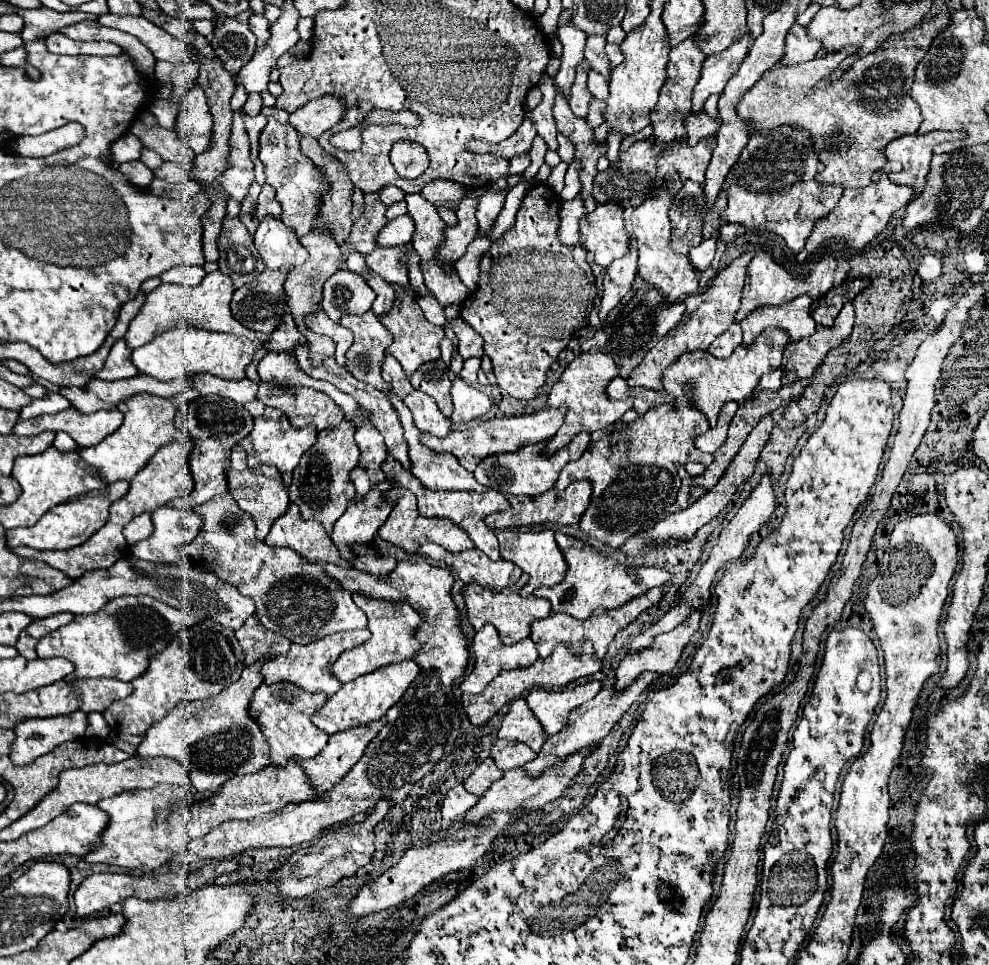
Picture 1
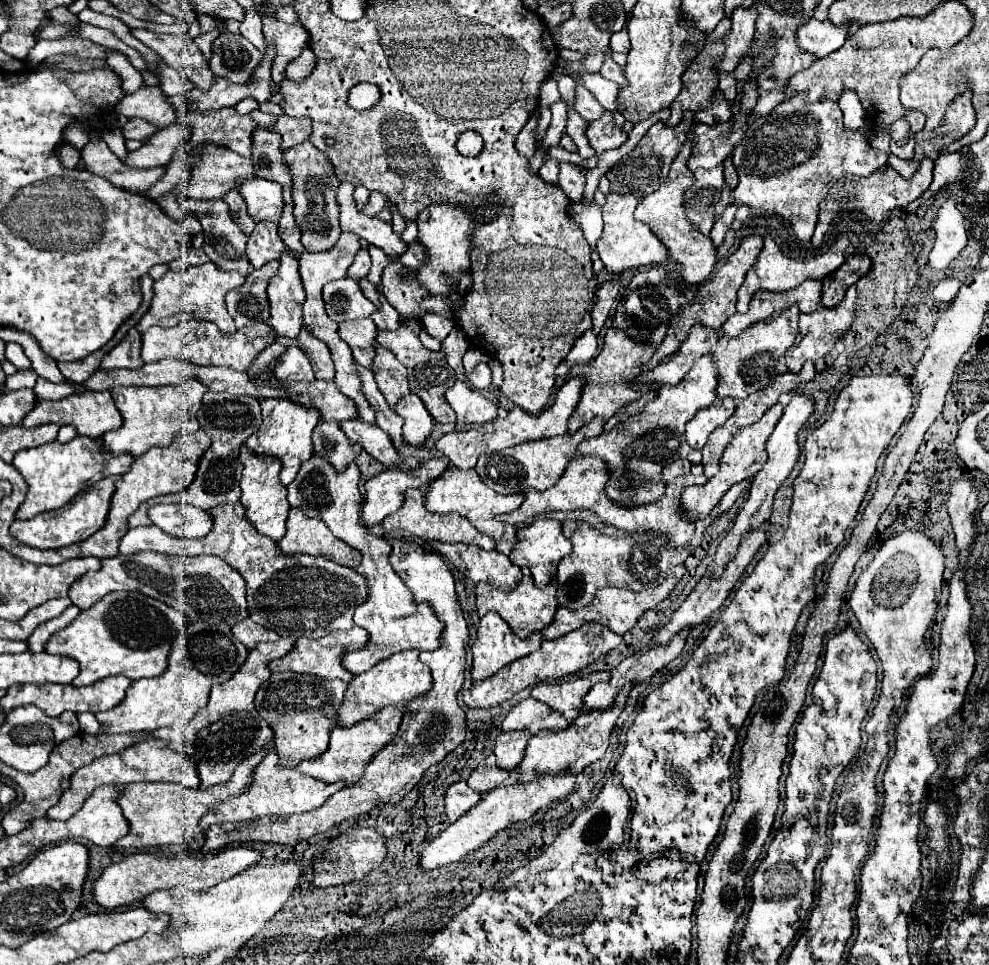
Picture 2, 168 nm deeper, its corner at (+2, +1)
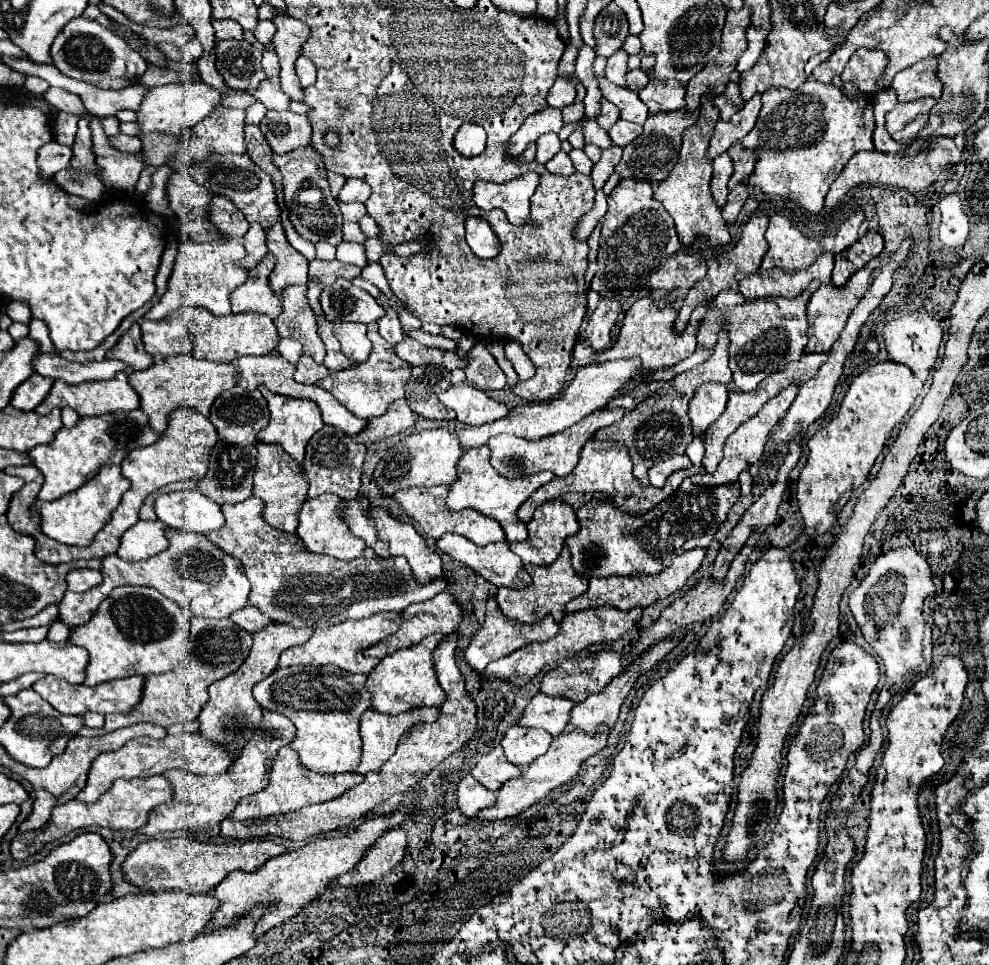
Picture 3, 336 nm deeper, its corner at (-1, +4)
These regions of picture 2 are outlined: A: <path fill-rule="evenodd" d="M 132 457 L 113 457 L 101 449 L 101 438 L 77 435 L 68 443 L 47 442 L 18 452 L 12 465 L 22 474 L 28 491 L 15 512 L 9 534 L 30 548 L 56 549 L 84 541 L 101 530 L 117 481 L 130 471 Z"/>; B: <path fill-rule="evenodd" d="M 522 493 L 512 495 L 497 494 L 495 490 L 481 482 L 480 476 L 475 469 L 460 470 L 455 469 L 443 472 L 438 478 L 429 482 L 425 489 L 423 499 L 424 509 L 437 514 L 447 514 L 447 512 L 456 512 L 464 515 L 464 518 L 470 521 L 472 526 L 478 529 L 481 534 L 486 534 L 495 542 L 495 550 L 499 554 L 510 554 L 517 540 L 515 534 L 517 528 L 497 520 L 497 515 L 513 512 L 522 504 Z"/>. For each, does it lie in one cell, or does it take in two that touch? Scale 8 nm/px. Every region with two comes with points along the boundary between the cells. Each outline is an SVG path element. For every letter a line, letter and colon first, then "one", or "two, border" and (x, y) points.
A: two, border (120, 477), (104, 477), (60, 507), (41, 511), (26, 519), (15, 519)
B: one

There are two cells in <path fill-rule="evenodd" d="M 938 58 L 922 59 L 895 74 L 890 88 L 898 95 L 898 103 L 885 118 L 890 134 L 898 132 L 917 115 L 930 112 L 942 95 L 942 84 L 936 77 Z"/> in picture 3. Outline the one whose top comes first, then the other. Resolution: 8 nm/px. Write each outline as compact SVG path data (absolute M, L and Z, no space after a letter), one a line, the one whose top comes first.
M938 58L922 59L915 65L895 74L890 88L898 95L898 102L916 101L931 96L935 100L942 95L942 84L936 77Z
M931 96L922 97L922 99L917 99L916 101L898 102L885 118L884 125L887 131L890 134L898 132L907 122L915 119L917 115L930 112L934 103L936 103L936 100Z

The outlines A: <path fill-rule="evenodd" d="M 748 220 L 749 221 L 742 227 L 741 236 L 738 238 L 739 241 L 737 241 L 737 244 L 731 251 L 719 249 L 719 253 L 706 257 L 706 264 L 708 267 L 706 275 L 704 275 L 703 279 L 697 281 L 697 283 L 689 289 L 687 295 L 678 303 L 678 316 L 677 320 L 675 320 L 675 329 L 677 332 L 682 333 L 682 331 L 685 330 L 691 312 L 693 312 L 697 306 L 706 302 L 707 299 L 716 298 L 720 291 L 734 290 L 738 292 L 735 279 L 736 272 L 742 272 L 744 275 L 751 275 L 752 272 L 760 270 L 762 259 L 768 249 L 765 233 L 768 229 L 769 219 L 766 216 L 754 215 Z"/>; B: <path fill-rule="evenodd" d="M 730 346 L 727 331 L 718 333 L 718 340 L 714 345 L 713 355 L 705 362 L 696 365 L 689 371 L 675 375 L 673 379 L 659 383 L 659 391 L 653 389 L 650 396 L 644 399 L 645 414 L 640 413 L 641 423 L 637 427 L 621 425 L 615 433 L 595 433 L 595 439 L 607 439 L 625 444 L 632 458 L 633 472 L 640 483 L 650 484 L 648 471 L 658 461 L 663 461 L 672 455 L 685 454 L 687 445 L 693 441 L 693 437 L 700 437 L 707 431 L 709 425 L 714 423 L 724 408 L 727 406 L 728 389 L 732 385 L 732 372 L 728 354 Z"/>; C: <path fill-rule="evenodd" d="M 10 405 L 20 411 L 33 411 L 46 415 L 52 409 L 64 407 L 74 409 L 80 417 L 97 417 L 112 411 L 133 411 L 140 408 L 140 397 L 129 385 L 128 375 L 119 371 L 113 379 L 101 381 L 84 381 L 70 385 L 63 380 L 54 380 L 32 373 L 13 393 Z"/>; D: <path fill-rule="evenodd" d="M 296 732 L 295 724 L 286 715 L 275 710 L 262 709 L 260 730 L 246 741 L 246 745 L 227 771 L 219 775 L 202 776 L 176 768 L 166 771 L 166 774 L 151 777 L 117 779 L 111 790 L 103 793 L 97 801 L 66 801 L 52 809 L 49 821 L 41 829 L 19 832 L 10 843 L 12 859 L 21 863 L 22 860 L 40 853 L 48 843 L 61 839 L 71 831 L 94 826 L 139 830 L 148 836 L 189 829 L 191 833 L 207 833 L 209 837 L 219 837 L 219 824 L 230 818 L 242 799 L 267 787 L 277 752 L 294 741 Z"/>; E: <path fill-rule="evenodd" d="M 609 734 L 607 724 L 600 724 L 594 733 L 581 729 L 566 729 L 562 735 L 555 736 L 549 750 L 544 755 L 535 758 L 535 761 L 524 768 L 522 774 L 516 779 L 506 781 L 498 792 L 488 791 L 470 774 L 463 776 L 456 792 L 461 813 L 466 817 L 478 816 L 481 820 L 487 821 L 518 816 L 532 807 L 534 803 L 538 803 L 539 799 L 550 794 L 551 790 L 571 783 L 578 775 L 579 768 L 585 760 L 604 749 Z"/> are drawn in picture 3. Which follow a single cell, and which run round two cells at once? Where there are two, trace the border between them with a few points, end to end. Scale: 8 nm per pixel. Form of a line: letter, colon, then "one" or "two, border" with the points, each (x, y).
A: one
B: two, border (730, 385), (708, 381), (702, 382), (693, 391), (687, 406), (687, 418), (693, 436)
C: two, border (54, 380), (45, 398), (35, 409)
D: two, border (166, 774), (173, 785), (171, 800), (158, 804), (149, 813), (143, 826), (138, 829)
E: two, border (497, 792), (494, 804), (481, 810), (478, 815)

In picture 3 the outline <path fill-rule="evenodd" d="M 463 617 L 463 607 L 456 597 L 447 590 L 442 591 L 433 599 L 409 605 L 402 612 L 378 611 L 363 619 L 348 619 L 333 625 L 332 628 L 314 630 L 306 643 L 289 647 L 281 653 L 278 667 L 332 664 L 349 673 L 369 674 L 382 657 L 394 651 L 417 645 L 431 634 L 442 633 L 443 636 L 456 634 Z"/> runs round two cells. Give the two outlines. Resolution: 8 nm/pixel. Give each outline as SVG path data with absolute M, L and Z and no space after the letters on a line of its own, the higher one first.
M447 590L435 595L433 599L409 605L402 611L402 614L404 616L403 621L396 633L368 647L365 652L366 656L382 659L382 657L386 657L390 653L394 653L394 651L408 649L412 645L417 645L431 634L442 633L443 636L451 636L451 634L456 634L457 628L463 622L464 617L462 605Z
M378 611L378 613L372 613L363 619L348 619L338 625L333 625L332 628L314 630L312 637L306 643L289 647L281 653L278 667L332 664L349 673L369 674L380 659L366 656L367 648L396 633L401 626L403 617L400 611Z

